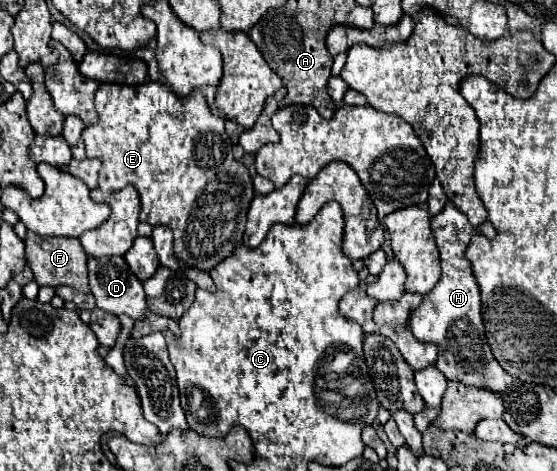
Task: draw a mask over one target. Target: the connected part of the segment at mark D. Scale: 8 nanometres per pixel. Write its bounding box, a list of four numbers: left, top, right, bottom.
[89,256,147,320]

